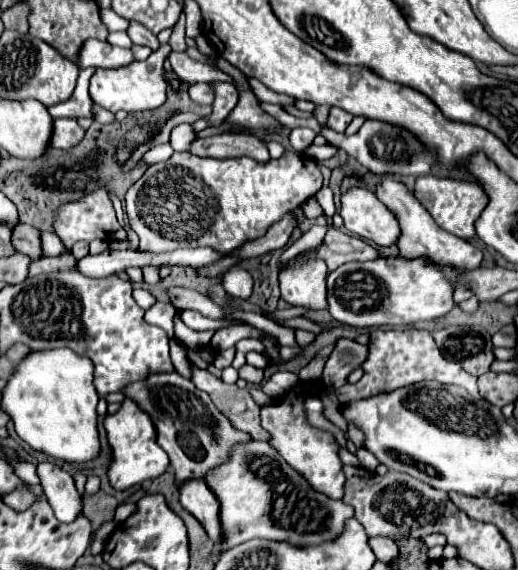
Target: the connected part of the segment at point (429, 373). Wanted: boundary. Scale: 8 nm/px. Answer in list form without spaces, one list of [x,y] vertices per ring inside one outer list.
[[[376,329],[370,335],[370,355],[366,359],[366,363],[362,365],[364,375],[357,386],[349,387],[349,397],[344,397],[343,386],[336,389],[336,395],[341,404],[346,401],[355,401],[368,397],[368,395],[378,395],[378,391],[392,391],[396,387],[406,387],[412,383],[420,383],[420,381],[440,381],[440,383],[448,383],[448,385],[460,385],[464,389],[468,389],[469,394],[474,399],[478,399],[478,387],[476,377],[468,375],[458,363],[446,361],[438,347],[436,341],[432,337],[432,333],[428,331],[420,331],[420,329],[404,329],[404,331],[382,331]]]

